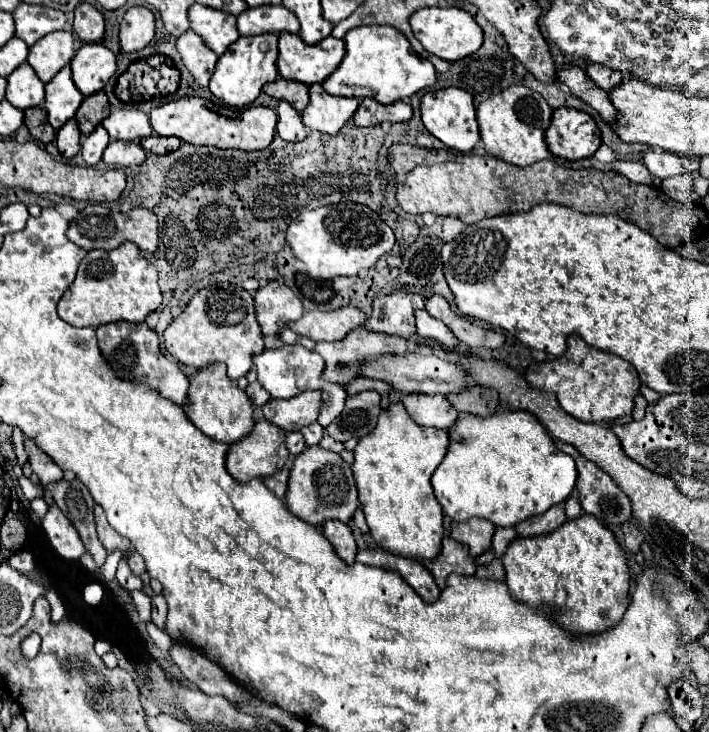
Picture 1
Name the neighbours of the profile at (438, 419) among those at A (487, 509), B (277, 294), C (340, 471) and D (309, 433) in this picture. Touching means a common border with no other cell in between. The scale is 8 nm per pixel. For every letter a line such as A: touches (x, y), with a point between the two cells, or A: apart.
A: touches (454, 423)
B: apart
C: apart
D: apart

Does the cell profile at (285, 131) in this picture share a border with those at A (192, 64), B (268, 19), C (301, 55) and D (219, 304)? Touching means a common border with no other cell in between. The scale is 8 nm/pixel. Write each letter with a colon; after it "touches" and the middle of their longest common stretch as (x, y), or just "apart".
A: apart
B: apart
C: apart
D: apart

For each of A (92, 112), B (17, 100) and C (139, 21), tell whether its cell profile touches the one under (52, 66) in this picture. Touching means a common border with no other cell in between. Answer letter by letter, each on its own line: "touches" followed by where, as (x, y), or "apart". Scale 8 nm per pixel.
A: apart
B: touches (35, 72)
C: apart

